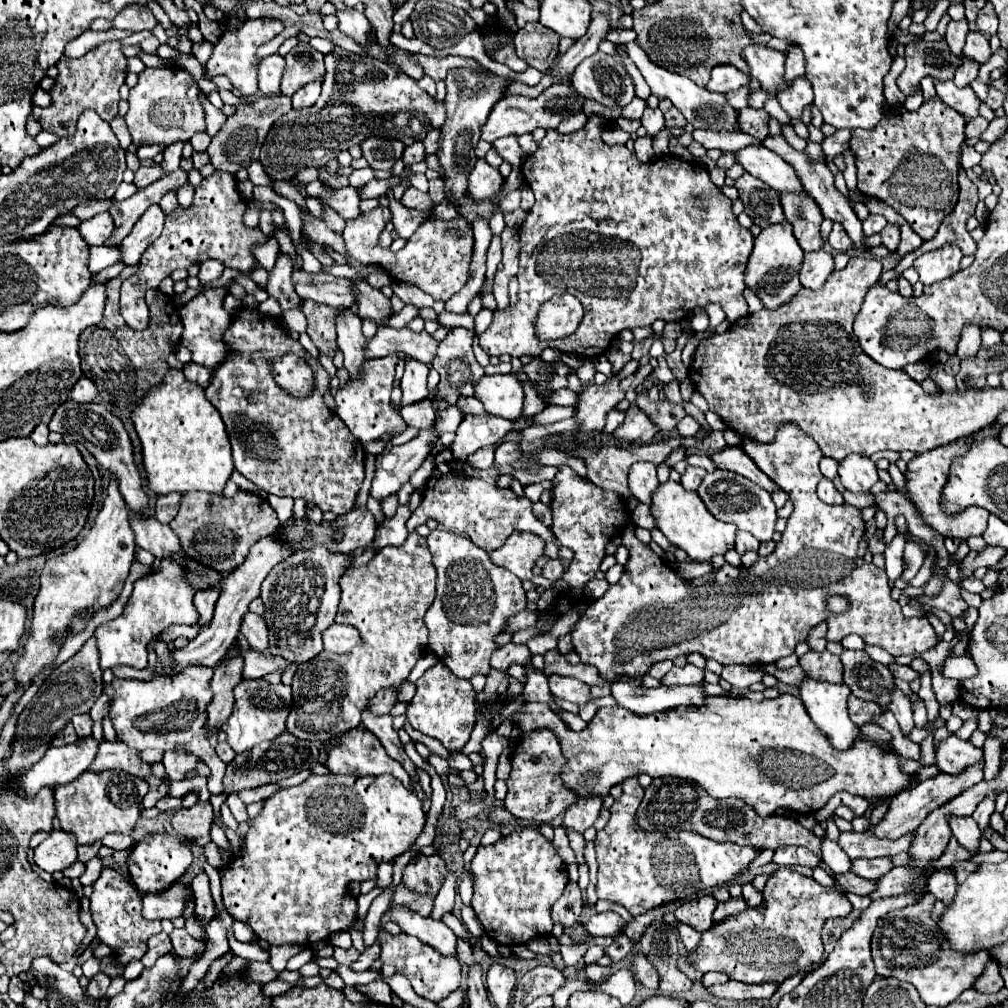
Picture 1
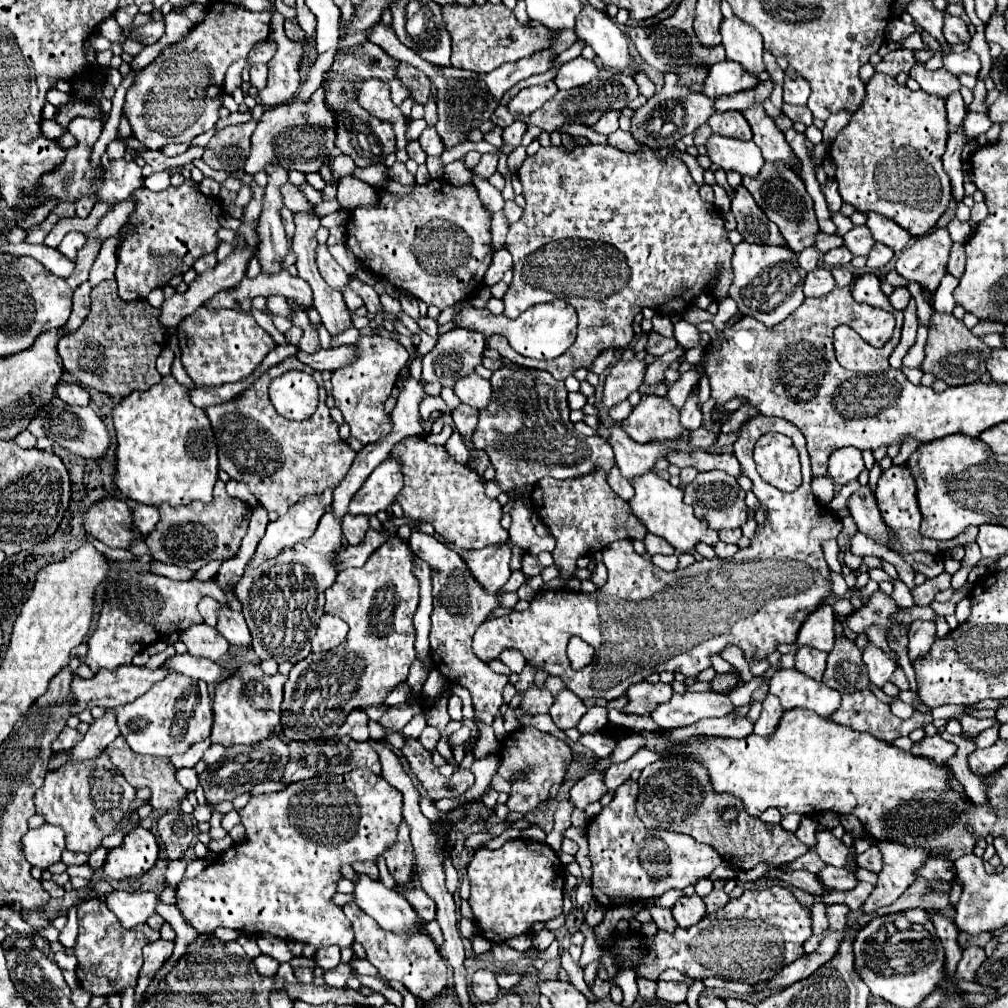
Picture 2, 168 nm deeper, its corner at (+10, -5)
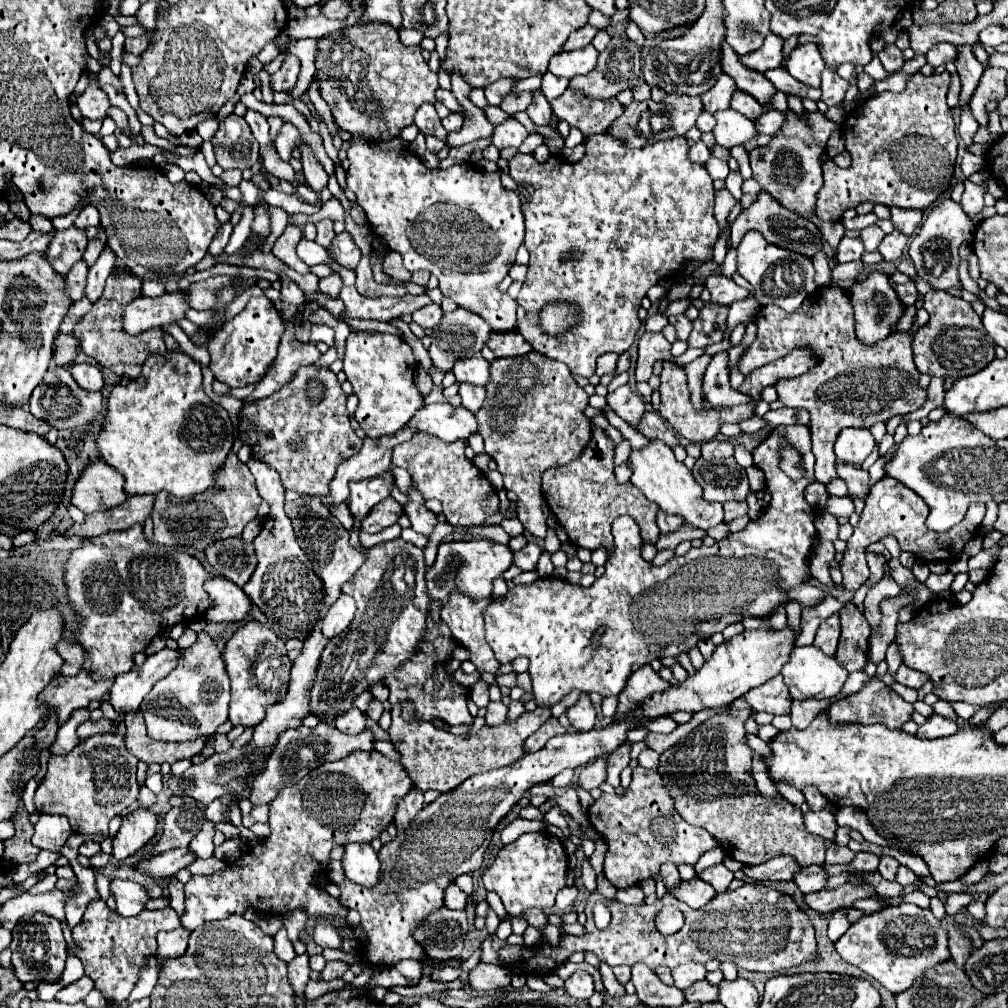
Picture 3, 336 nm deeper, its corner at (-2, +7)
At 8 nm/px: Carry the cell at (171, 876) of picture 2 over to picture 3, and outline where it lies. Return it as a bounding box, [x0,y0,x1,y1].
[189,820,215,858]

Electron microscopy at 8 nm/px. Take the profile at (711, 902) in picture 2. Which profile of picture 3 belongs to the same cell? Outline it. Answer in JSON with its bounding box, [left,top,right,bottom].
[697,862,733,892]

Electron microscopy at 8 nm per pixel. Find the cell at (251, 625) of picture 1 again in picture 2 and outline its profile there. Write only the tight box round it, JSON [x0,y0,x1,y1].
[217,608,251,648]

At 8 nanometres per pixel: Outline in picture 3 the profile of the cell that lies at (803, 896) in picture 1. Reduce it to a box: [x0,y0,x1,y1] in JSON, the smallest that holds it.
[499,882,817,976]

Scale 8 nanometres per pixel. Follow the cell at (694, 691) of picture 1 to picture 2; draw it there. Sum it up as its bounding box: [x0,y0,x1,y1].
[651,692,731,730]

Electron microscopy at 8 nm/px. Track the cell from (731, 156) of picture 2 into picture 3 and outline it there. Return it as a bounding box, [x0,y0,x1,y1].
[713,108,757,148]

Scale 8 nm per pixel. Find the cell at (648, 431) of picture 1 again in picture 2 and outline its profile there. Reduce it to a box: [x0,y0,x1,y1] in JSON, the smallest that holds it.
[621,396,685,444]

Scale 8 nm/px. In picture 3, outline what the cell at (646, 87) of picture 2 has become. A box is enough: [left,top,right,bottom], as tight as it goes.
[625,20,645,46]

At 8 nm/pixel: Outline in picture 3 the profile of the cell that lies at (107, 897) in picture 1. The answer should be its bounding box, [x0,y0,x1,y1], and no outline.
[67,900,181,1004]

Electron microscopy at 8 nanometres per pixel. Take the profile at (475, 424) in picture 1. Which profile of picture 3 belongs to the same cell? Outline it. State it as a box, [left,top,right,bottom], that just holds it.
[459,384,485,412]

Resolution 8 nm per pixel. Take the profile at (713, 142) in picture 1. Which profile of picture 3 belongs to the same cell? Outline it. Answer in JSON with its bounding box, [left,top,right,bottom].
[695,112,715,132]

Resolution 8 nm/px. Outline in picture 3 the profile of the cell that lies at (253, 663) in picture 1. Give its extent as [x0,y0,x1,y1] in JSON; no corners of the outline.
[111,648,179,712]

